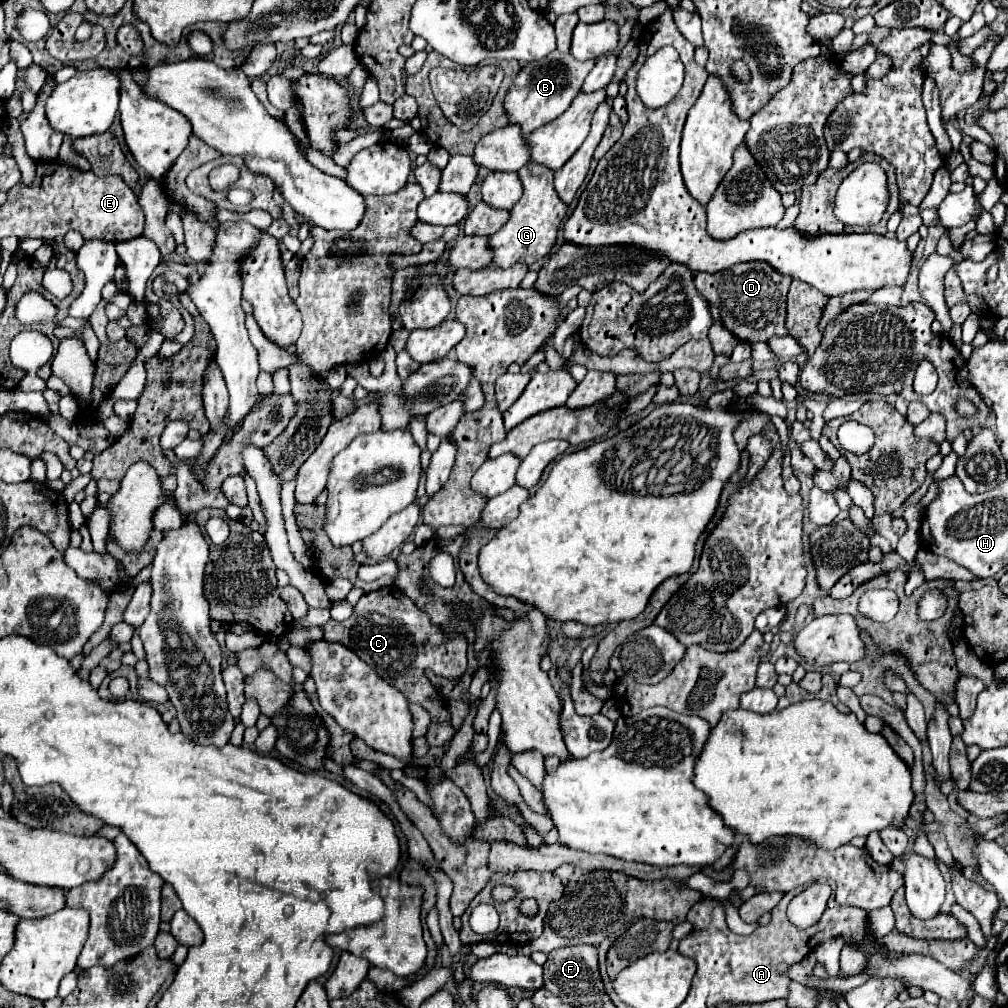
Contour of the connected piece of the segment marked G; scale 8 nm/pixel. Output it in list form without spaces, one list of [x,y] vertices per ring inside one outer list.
[[[530,162],[518,170],[518,176],[522,180],[524,194],[510,210],[510,218],[504,224],[504,228],[500,228],[494,236],[488,238],[488,244],[494,250],[494,256],[492,256],[494,268],[510,268],[516,262],[530,266],[542,260],[546,254],[550,254],[556,244],[560,222],[568,210],[568,206],[558,198],[554,190],[554,184],[552,184],[554,172],[550,168]]]

